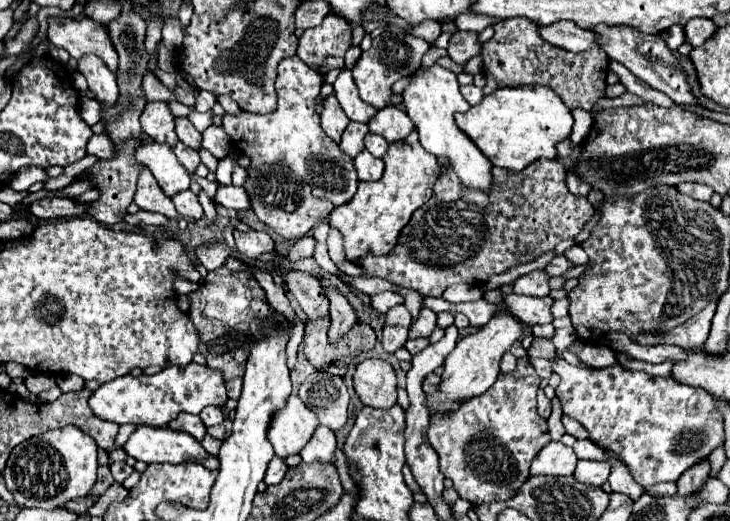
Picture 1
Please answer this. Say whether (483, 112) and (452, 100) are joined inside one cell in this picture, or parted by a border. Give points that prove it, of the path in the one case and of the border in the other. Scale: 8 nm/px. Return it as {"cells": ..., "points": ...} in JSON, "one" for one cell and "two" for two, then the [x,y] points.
{"cells":"two","points":[[471,106],[466,112],[457,112],[454,115],[455,124],[469,136],[473,144],[481,150],[489,162],[493,163],[494,167]]}

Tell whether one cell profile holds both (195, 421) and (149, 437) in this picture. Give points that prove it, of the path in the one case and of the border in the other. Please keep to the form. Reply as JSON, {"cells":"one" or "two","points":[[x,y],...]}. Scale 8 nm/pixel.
{"cells":"two","points":[[167,426],[171,430],[190,434],[201,443]]}

